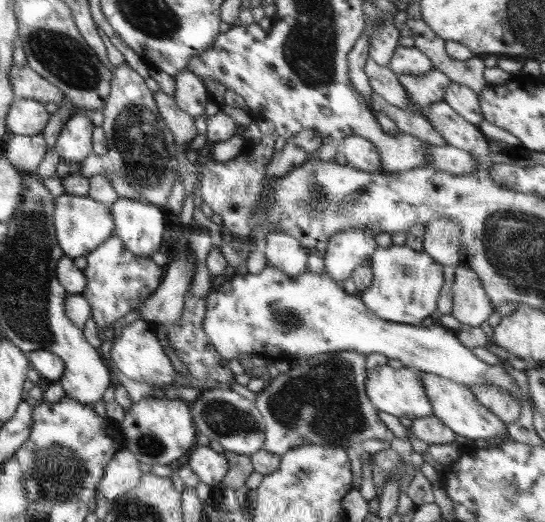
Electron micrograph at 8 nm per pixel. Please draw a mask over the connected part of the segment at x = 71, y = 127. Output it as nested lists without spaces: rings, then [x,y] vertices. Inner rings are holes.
[[[83,112],[66,121],[54,145],[60,163],[81,163],[92,153],[93,128],[93,122]]]

